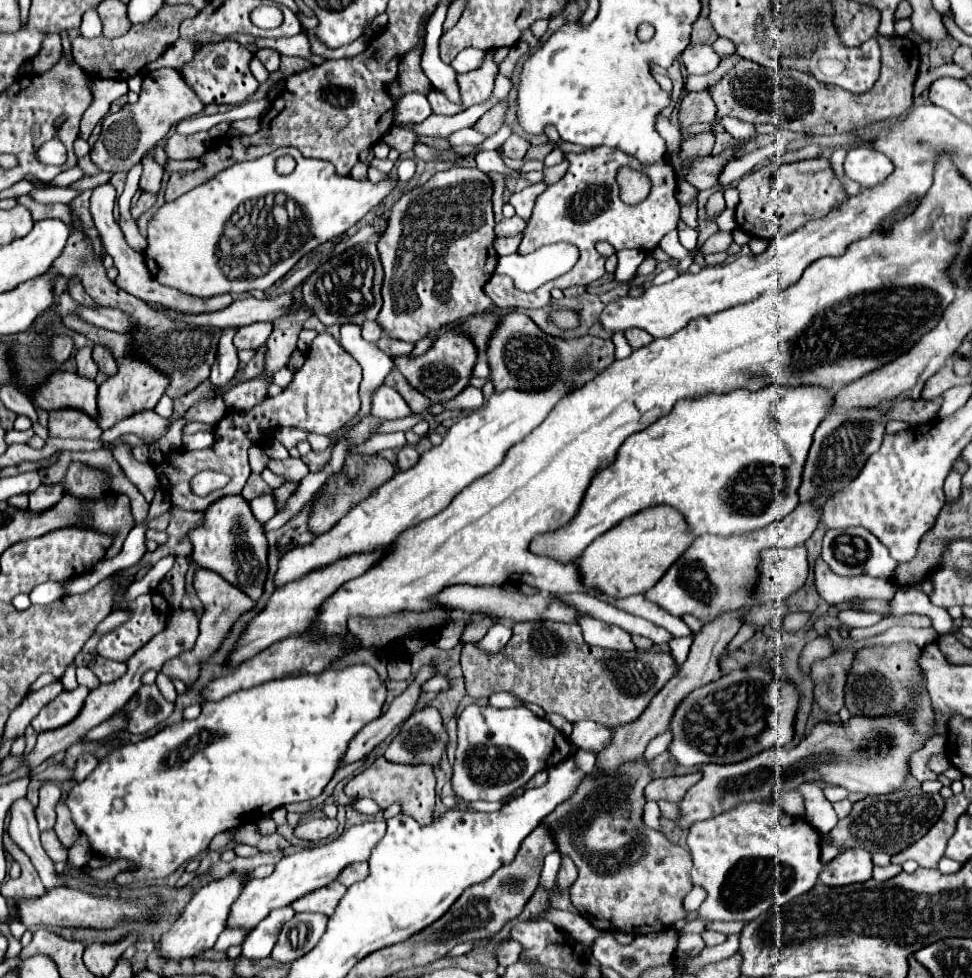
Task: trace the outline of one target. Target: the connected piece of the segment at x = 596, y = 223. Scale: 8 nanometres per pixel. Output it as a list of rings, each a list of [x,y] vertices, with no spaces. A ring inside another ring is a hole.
[[[596,147],[592,151],[586,151],[586,153],[568,153],[566,159],[570,161],[570,167],[568,167],[568,173],[554,185],[550,185],[536,201],[534,205],[534,211],[532,211],[532,219],[528,223],[528,231],[518,247],[518,253],[520,255],[526,255],[526,253],[532,253],[536,251],[538,247],[542,245],[548,245],[548,243],[558,243],[558,241],[566,241],[574,247],[578,247],[580,251],[580,259],[578,263],[574,265],[572,273],[566,273],[546,285],[542,285],[540,289],[532,291],[532,293],[520,293],[514,289],[512,285],[512,279],[506,277],[506,275],[500,275],[500,273],[494,273],[492,279],[482,287],[484,293],[492,299],[492,303],[500,309],[528,309],[528,307],[544,307],[548,301],[550,301],[550,291],[552,289],[566,289],[566,287],[574,287],[574,285],[590,285],[594,281],[598,281],[604,273],[604,257],[594,249],[596,241],[598,239],[604,239],[608,243],[612,243],[614,249],[640,249],[640,251],[652,251],[654,247],[658,247],[660,239],[670,233],[672,229],[676,229],[676,223],[678,223],[678,217],[680,217],[680,205],[676,201],[676,175],[672,173],[672,167],[668,165],[668,161],[662,161],[660,165],[638,165],[638,161],[634,157],[628,157],[624,151],[620,149],[612,149],[612,147]],[[620,167],[632,167],[636,171],[642,171],[644,175],[650,177],[652,181],[652,189],[648,193],[648,197],[638,203],[638,205],[626,205],[623,209],[620,207],[620,197],[618,197],[618,183],[616,183],[616,173]]]

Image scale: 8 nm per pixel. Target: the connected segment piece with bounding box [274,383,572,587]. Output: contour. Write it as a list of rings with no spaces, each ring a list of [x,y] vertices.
[[[560,383],[552,389],[546,389],[544,393],[494,393],[486,407],[480,407],[472,411],[472,415],[454,423],[444,435],[444,441],[428,449],[412,469],[398,471],[392,479],[374,489],[366,499],[350,507],[350,511],[332,529],[318,535],[312,543],[298,545],[286,551],[278,563],[274,585],[284,587],[316,569],[328,567],[350,555],[382,549],[390,545],[402,531],[438,515],[464,487],[500,465],[504,453],[516,441],[524,439],[536,425],[540,425],[550,409],[570,391],[570,385]]]

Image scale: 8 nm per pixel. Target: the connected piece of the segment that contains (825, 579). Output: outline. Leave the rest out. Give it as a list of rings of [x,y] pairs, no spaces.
[[[822,557],[814,563],[814,585],[820,593],[820,597],[828,605],[844,603],[850,599],[892,599],[898,591],[896,585],[892,585],[888,579],[870,579],[868,575],[856,575],[856,577],[842,577],[832,573],[828,565],[824,565]]]

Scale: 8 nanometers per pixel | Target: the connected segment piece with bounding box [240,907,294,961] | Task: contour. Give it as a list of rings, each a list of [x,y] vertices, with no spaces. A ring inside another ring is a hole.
[[[284,907],[284,909],[276,909],[272,911],[266,919],[262,919],[250,933],[248,937],[244,939],[244,943],[240,945],[242,947],[242,957],[246,959],[252,959],[252,961],[260,961],[264,957],[270,955],[274,943],[276,943],[276,937],[280,933],[280,925],[284,921],[288,921],[288,917],[292,917],[294,911]]]

